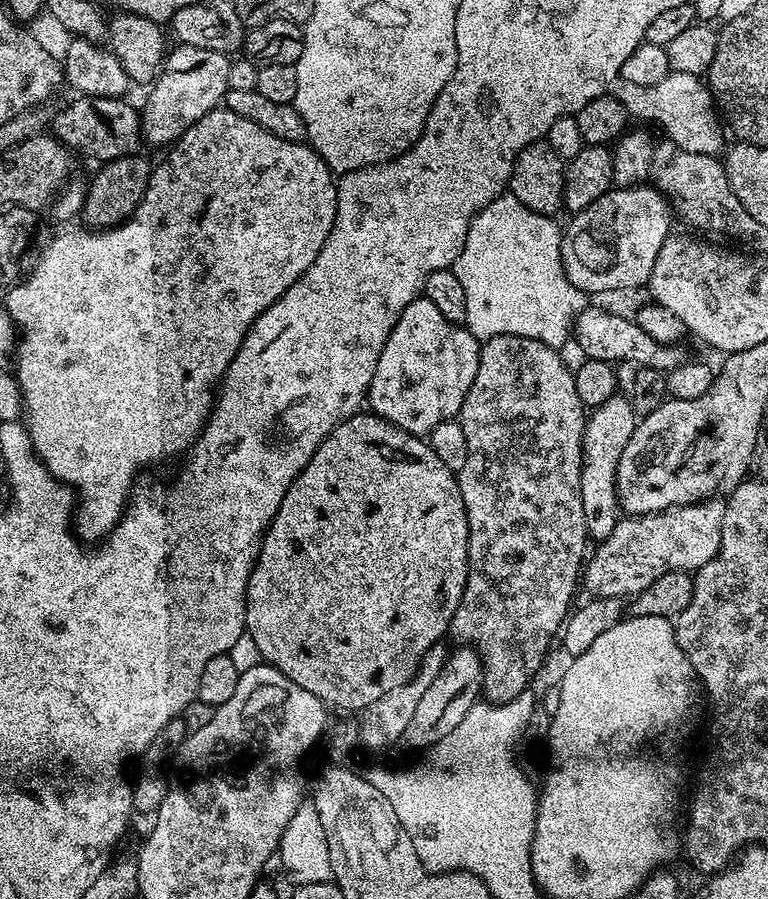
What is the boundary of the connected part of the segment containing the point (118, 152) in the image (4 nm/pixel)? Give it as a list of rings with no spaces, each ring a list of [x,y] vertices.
[[[77,95],[75,99],[73,104],[66,105],[50,120],[51,135],[65,148],[73,153],[93,156],[96,162],[135,156],[141,151],[140,114],[137,105],[127,104],[127,99],[116,97]]]

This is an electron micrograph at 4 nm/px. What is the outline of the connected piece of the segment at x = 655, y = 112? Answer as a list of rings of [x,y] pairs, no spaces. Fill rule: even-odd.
[[[671,71],[652,87],[623,82],[623,106],[631,119],[652,120],[660,124],[675,147],[687,153],[717,155],[722,146],[722,122],[707,83],[699,76]]]

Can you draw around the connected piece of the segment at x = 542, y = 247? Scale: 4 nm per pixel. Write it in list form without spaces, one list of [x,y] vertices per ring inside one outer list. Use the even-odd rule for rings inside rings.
[[[526,206],[520,208],[512,208],[512,212],[508,212],[508,216],[504,216],[504,224],[500,224],[500,220],[496,220],[496,224],[488,224],[488,220],[481,219],[478,215],[472,219],[472,225],[468,227],[468,237],[464,240],[464,247],[460,251],[460,255],[456,257],[454,271],[459,282],[462,282],[463,293],[466,296],[466,316],[463,327],[468,329],[470,335],[475,336],[477,340],[483,342],[496,335],[520,335],[522,338],[530,338],[532,340],[541,341],[547,346],[554,349],[563,349],[563,345],[569,342],[573,323],[575,318],[583,309],[588,306],[588,296],[565,276],[565,268],[562,266],[561,260],[561,238],[563,236],[560,226],[557,226],[556,220],[553,217],[540,215],[533,212],[528,216],[530,210]],[[504,228],[532,228],[532,232],[504,232]]]

